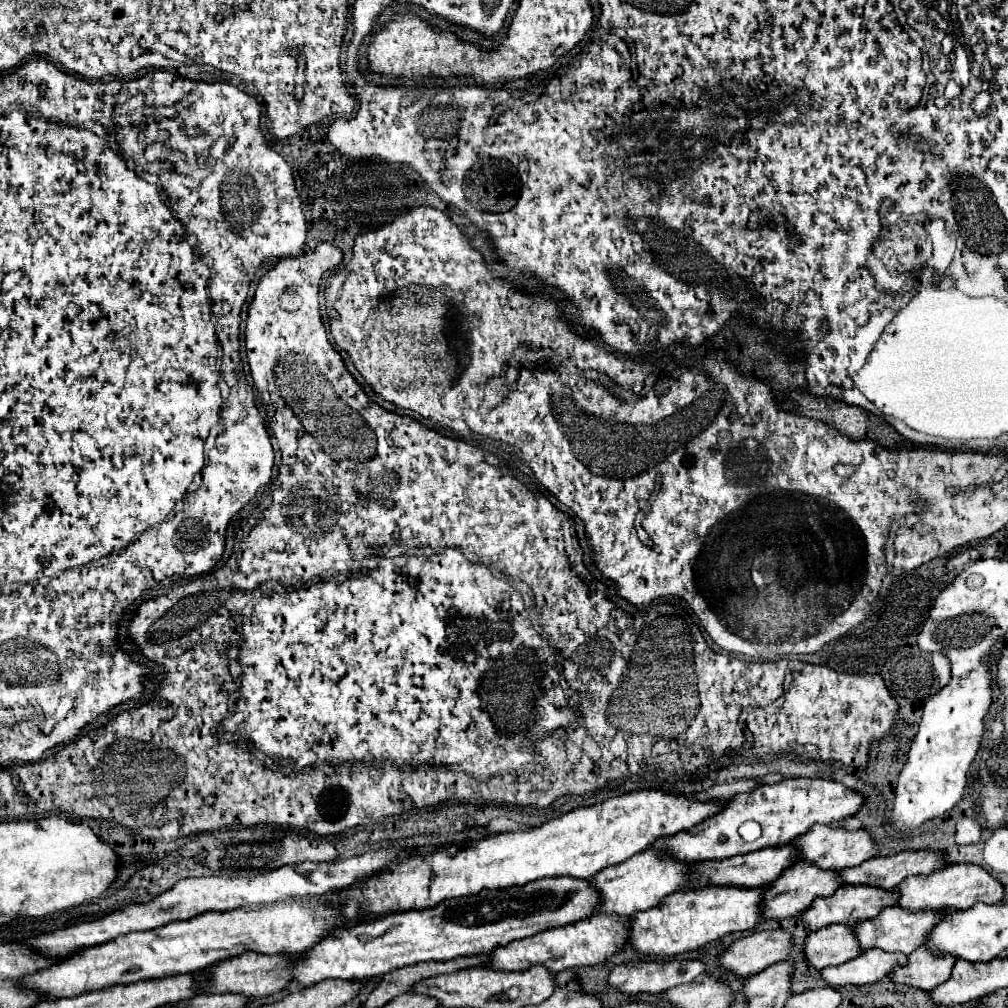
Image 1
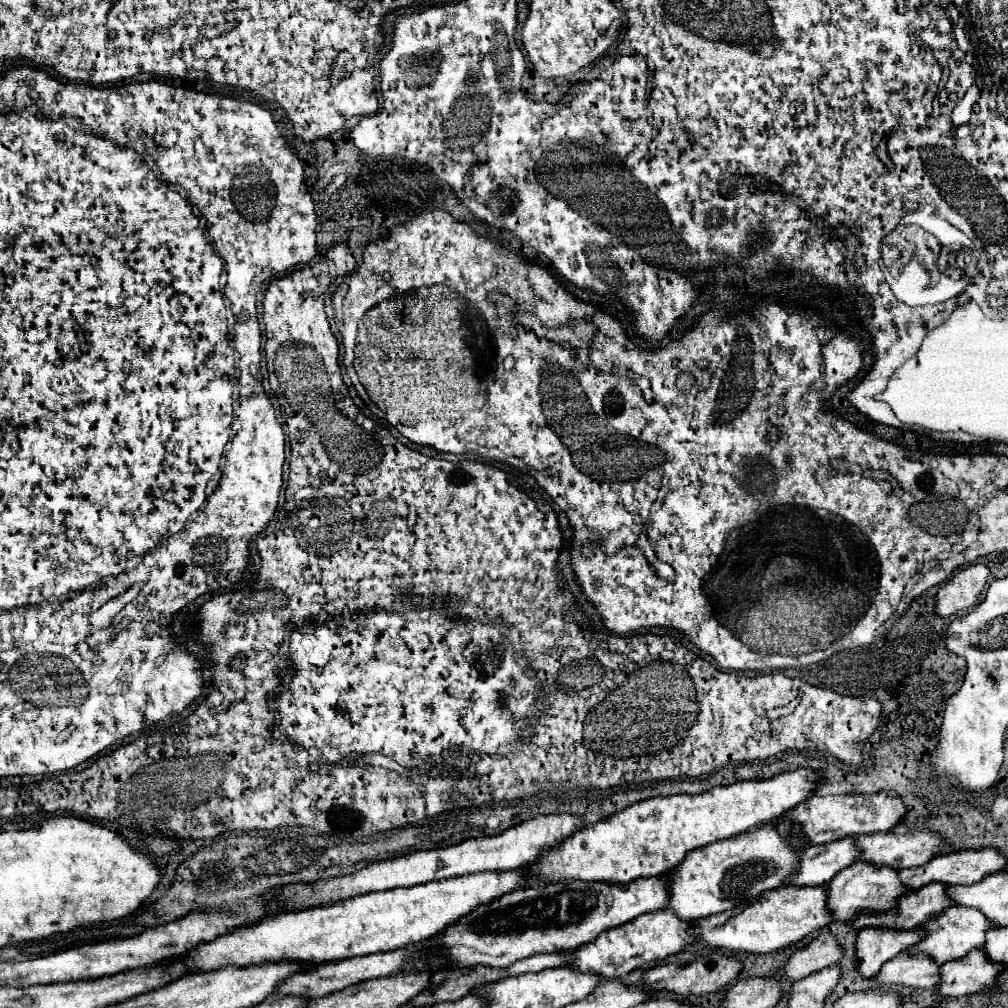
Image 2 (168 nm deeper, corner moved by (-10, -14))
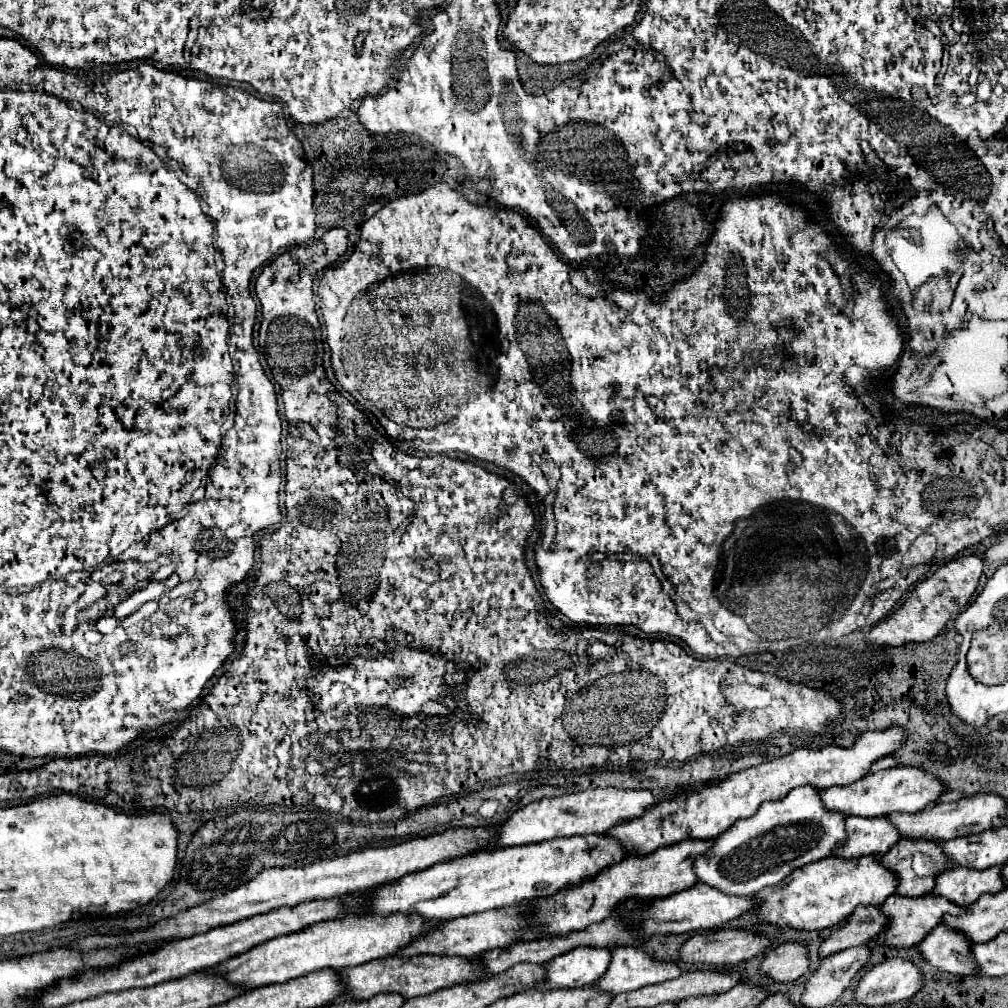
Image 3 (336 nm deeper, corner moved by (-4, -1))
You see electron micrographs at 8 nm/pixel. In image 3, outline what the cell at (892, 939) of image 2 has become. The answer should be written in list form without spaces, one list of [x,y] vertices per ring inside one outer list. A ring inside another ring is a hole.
[[[927,894],[927,896],[919,896],[919,898],[891,896],[889,900],[885,900],[883,906],[879,906],[879,910],[883,910],[883,914],[887,914],[889,930],[877,942],[887,944],[887,946],[897,946],[897,948],[911,948],[911,946],[917,946],[935,926],[939,926],[943,922],[945,914],[959,916],[967,910],[967,906],[957,906],[943,896]]]

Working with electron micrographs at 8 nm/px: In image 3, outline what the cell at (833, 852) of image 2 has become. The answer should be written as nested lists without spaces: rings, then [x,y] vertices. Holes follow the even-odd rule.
[[[849,816],[847,818],[847,834],[849,840],[837,854],[845,854],[845,858],[853,856],[881,856],[887,854],[899,840],[901,832],[895,824],[889,822],[885,816],[863,818],[863,816]]]

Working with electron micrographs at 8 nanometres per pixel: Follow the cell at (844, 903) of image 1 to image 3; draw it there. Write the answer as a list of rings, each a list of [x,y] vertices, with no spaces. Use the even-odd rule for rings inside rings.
[[[953,866],[937,878],[937,886],[931,894],[943,894],[951,902],[959,906],[969,906],[977,902],[981,894],[999,894],[1007,888],[1007,882],[1001,876],[1001,868],[985,868],[985,870],[971,870]]]

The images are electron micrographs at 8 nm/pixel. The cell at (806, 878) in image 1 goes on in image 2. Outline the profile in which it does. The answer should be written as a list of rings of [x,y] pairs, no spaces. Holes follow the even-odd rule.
[[[855,861],[851,867],[839,871],[839,875],[835,875],[829,883],[825,883],[825,889],[827,889],[829,915],[835,921],[847,921],[847,923],[859,911],[889,911],[893,909],[897,899],[907,893],[903,883],[899,883],[895,869],[879,869],[863,861]]]

